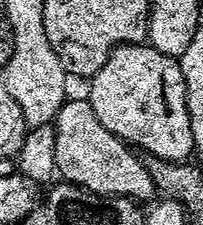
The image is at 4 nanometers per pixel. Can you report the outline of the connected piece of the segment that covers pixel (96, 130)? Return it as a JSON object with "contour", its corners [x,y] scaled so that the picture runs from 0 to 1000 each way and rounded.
{"contour":[[[325,440],[271,502],[271,529],[251,551],[271,596],[266,720],[276,760],[305,764],[335,813],[493,871],[631,871],[675,898],[759,884],[754,796],[724,773],[709,707],[680,693],[675,711],[680,680],[468,524],[433,440]]]}

